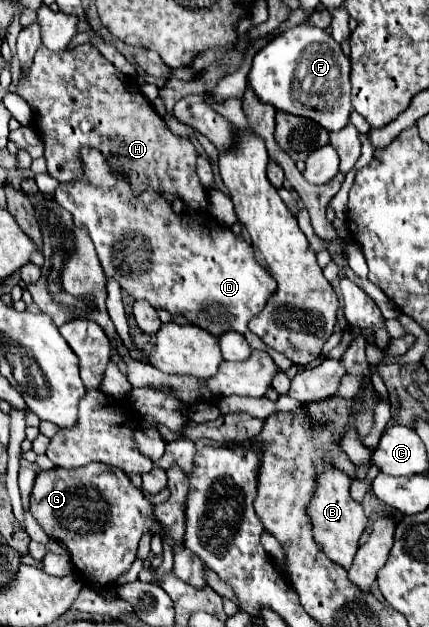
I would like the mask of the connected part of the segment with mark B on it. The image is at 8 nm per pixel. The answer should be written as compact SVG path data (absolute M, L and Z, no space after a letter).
M325 467L317 479L317 491L311 503L307 503L307 515L313 525L315 543L333 559L333 563L341 565L343 569L351 567L353 557L359 549L359 539L367 529L367 515L361 503L349 497L349 483L351 479L343 471L337 471L337 467Z

